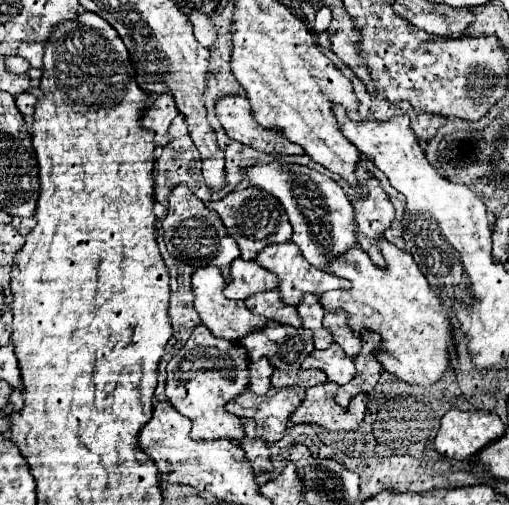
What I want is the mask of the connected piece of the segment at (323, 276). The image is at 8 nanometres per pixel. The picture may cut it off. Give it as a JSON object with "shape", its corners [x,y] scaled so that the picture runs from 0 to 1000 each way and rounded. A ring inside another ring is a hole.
{"shape":[[[556,479],[556,483],[528,483],[528,487],[521,487],[521,491],[505,503],[501,519],[505,519],[509,527],[525,531],[528,539],[536,539],[536,543],[548,550],[548,558],[560,558],[556,594],[560,594],[560,602],[572,602],[572,606],[583,606],[583,602],[591,598],[591,590],[595,590],[599,578],[611,578],[611,582],[623,582],[623,586],[627,586],[627,582],[635,582],[635,578],[642,578],[642,574],[686,570],[686,558],[682,558],[682,554],[662,550],[662,547],[654,547],[654,543],[642,543],[642,539],[635,539],[635,535],[627,535],[627,531],[615,531],[615,527],[591,507],[587,491],[583,491],[576,479]]]}

